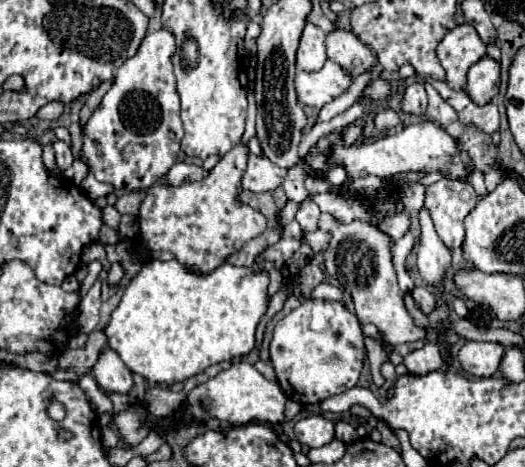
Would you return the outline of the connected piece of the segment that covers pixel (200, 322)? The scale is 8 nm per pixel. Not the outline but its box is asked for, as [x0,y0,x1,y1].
[104,238,300,386]

